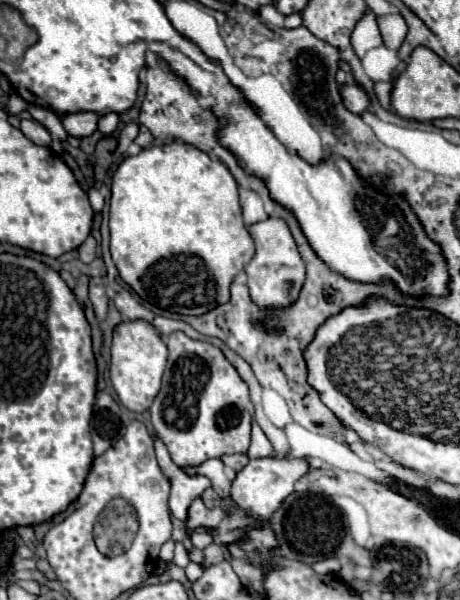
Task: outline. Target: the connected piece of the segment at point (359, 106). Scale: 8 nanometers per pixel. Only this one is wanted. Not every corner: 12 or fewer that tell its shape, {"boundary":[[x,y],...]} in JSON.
{"boundary":[[340,85],[346,109],[356,115],[370,105],[358,85]]}

